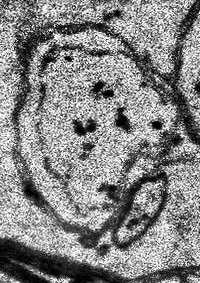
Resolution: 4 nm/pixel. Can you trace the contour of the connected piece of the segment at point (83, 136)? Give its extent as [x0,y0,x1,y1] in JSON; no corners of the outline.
[18,27,182,237]

